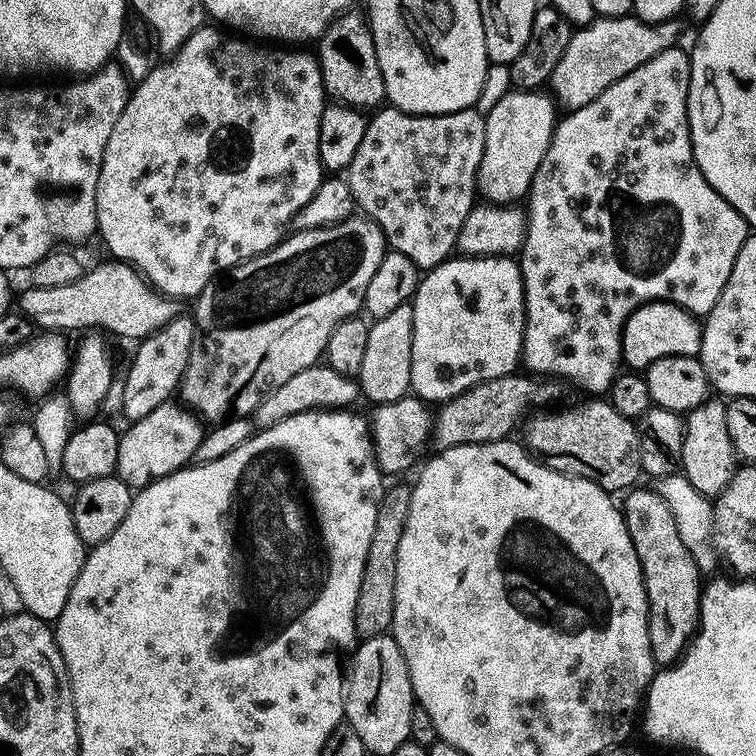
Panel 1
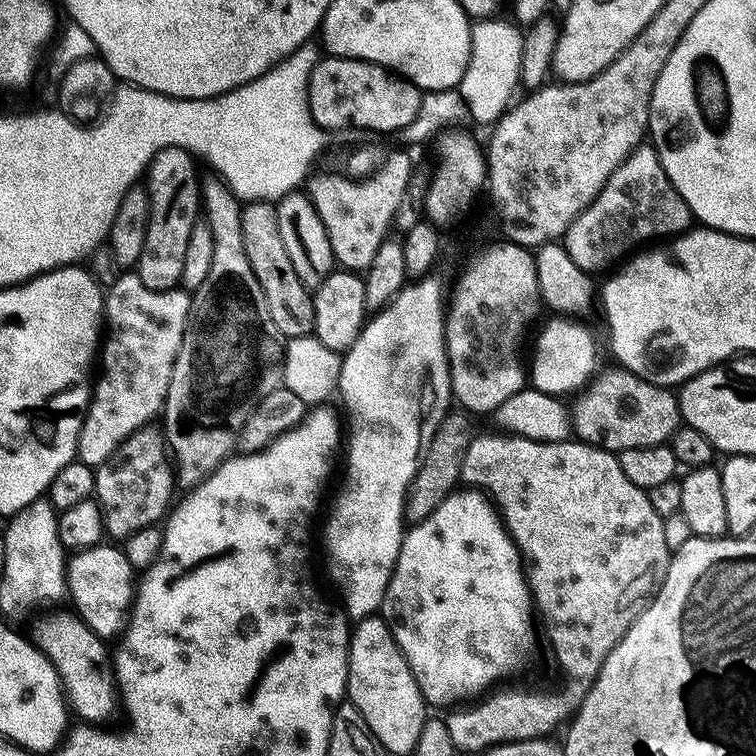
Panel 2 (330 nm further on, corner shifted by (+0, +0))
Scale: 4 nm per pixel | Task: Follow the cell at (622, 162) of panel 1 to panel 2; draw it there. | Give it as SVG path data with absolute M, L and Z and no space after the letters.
M641 146L610 178L599 198L576 219L574 226L570 226L562 243L574 260L574 266L597 274L607 268L615 269L637 250L653 242L683 236L693 228L690 206L686 206L682 194L674 190L655 147Z

